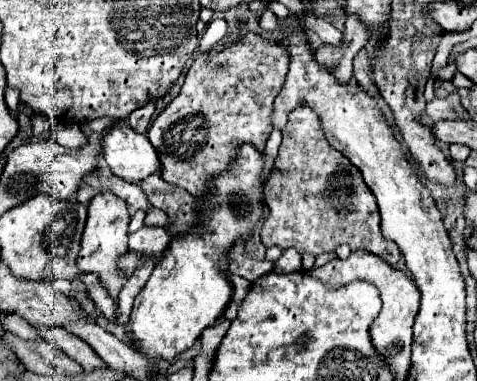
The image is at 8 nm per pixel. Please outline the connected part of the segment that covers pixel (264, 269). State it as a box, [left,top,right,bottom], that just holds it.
[229,242,275,282]

